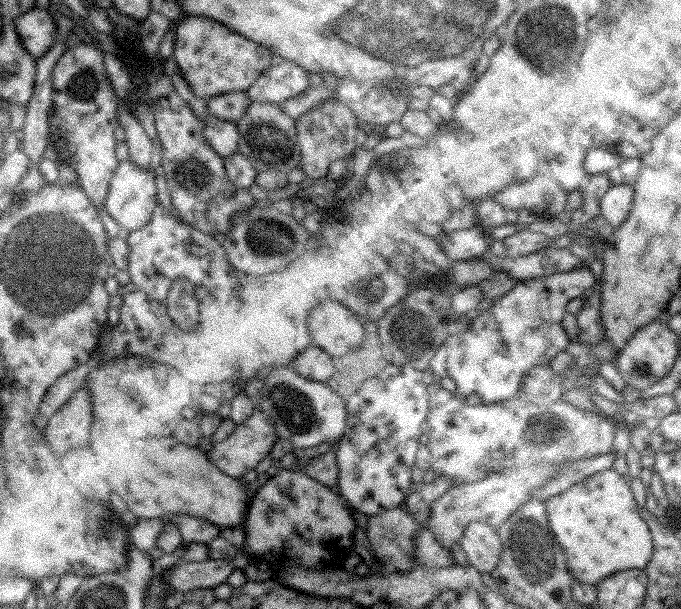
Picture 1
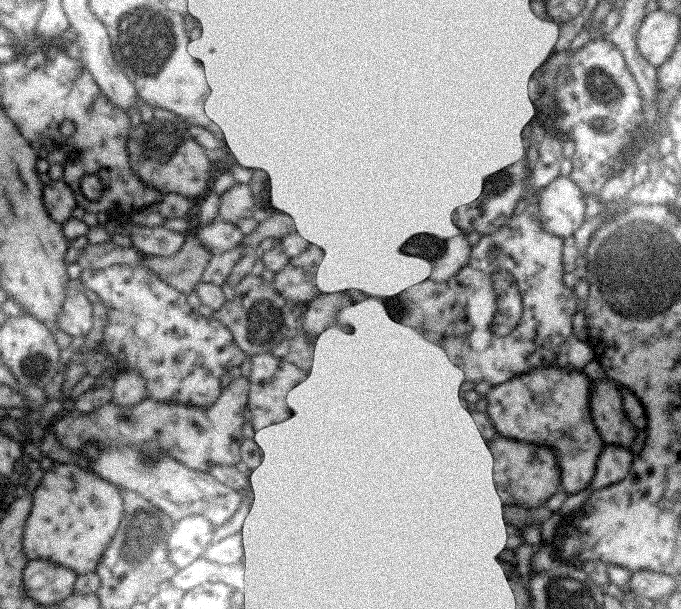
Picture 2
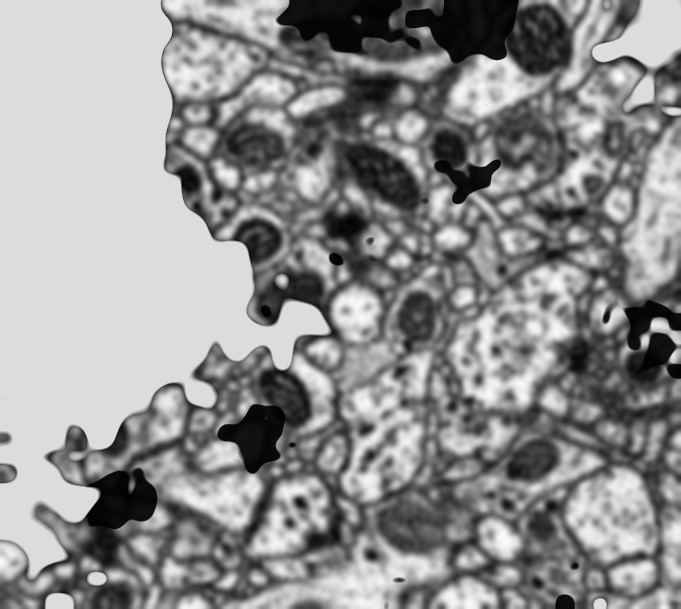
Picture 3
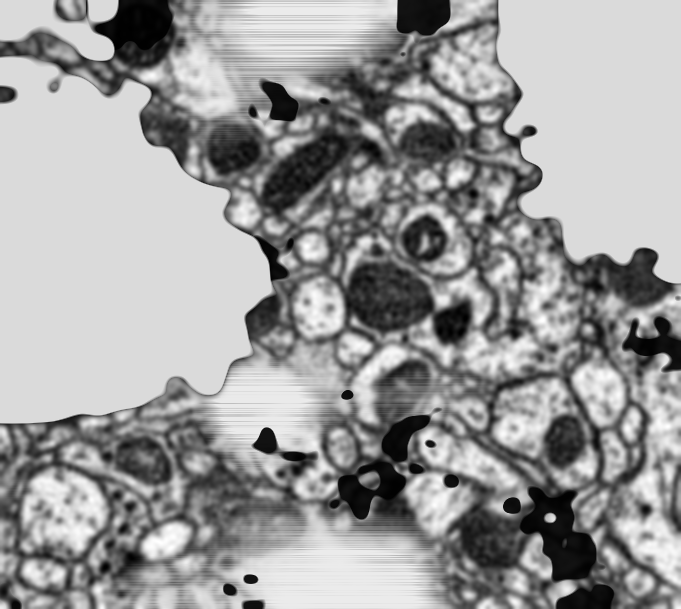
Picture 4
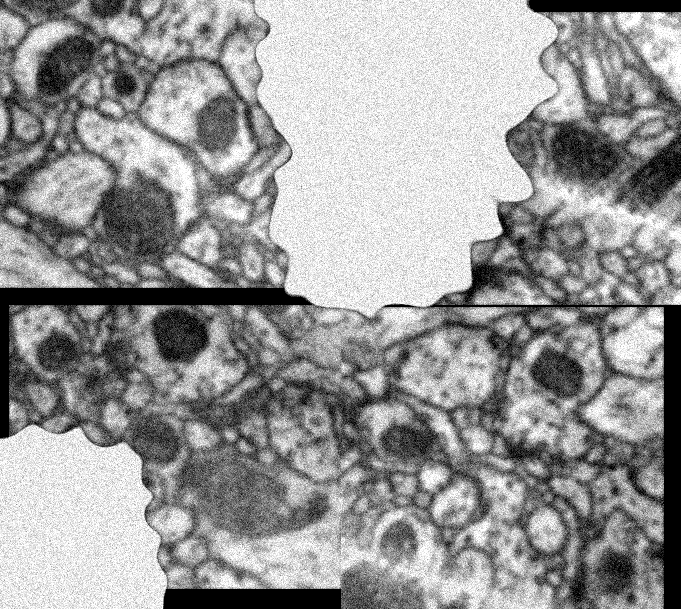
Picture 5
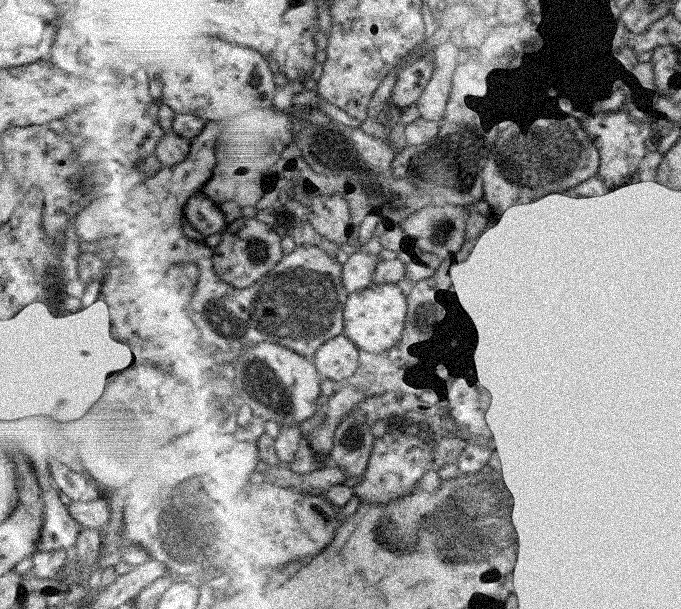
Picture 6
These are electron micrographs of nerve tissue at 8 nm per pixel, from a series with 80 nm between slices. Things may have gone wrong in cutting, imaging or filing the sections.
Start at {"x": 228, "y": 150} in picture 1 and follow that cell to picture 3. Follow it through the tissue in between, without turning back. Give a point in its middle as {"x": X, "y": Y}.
{"x": 205, "y": 140}

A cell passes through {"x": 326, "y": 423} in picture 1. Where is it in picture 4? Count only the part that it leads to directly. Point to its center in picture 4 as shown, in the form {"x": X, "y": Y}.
{"x": 390, "y": 388}

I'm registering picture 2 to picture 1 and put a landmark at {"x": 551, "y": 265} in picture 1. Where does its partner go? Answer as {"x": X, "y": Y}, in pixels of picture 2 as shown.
{"x": 121, "y": 259}

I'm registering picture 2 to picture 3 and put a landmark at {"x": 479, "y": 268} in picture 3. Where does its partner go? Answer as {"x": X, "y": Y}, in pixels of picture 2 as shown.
{"x": 201, "y": 268}

